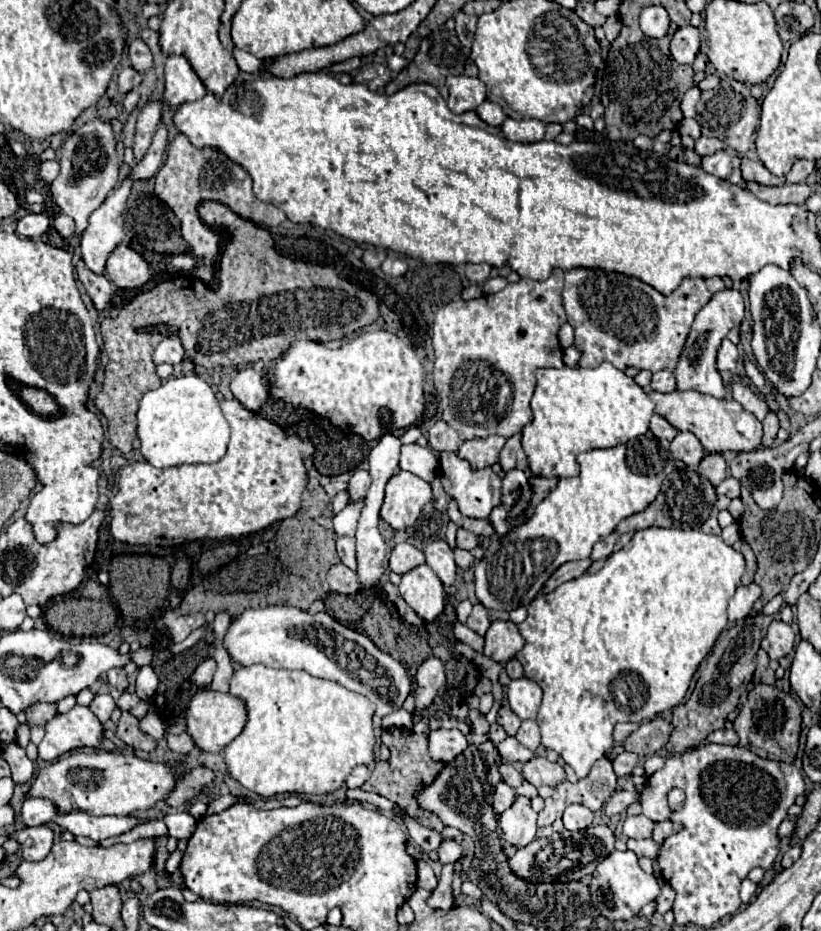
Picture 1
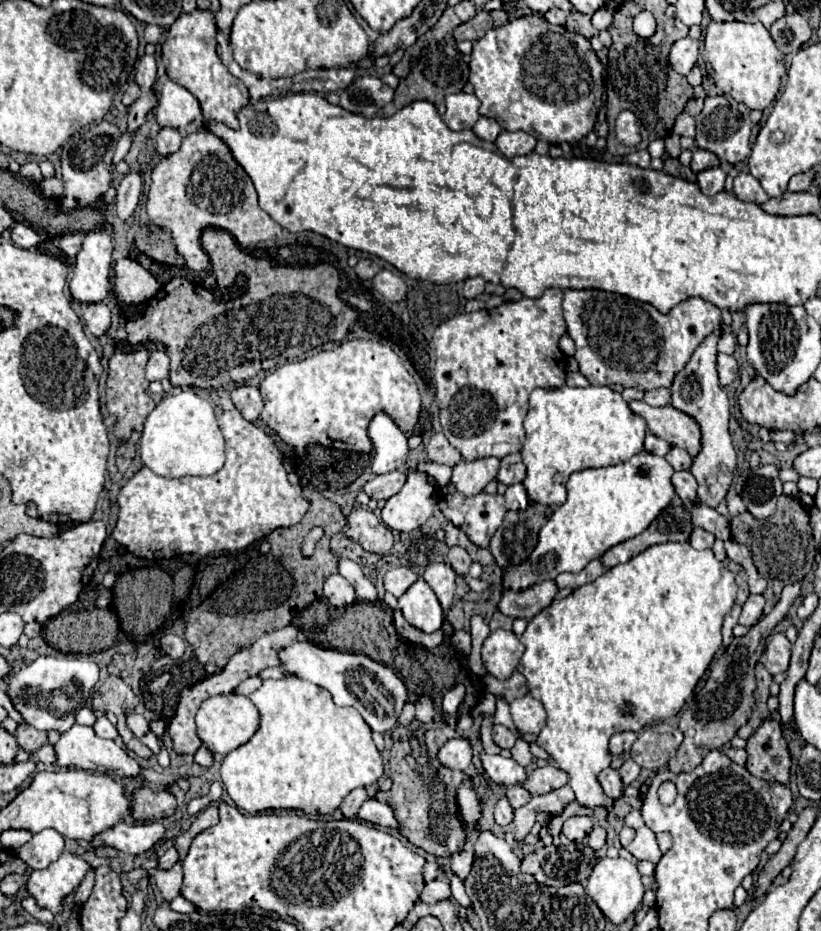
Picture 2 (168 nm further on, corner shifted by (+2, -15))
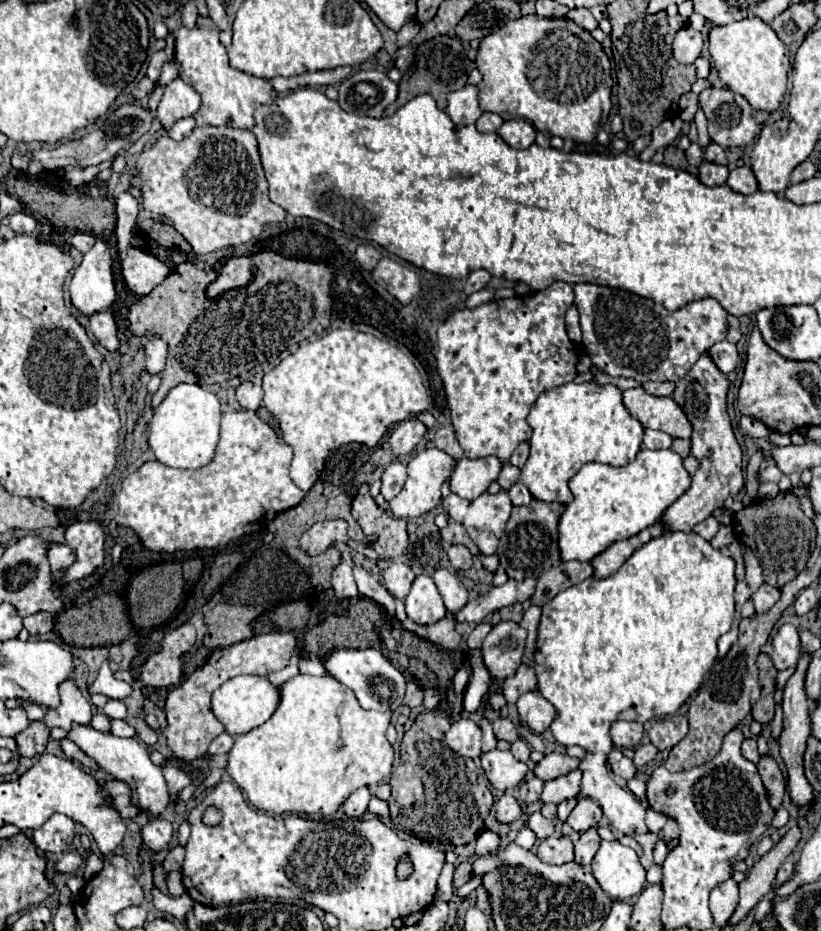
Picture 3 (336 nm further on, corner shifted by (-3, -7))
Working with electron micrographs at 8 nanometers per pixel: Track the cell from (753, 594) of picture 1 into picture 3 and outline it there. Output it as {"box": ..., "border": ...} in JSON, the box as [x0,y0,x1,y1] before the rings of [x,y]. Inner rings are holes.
{"box":[751,584,779,614],"border":[[[763,584],[763,586],[751,596],[751,600],[753,600],[755,612],[757,612],[757,614],[763,614],[763,612],[767,612],[767,610],[779,600],[779,590],[773,588],[773,586],[769,586],[769,584]]]}

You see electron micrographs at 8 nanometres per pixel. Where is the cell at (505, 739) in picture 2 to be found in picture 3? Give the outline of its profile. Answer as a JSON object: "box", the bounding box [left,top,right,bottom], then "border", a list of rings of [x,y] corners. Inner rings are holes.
{"box":[493,718,519,742],"border":[[[497,718],[493,722],[493,730],[497,740],[507,740],[507,742],[515,742],[519,738],[519,730],[515,728],[515,724],[509,718]]]}

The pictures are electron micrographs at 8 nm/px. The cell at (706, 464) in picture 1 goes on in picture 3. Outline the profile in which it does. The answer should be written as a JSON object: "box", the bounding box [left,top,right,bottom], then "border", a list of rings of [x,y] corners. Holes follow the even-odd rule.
{"box":[663,352,743,532],"border":[[[709,352],[701,354],[699,360],[691,366],[691,370],[677,382],[673,400],[683,408],[687,418],[693,424],[691,436],[691,454],[699,462],[699,470],[693,476],[689,490],[675,500],[663,514],[663,520],[669,524],[669,530],[691,532],[697,522],[703,522],[715,508],[721,508],[727,496],[739,494],[743,488],[743,472],[741,472],[741,446],[733,434],[731,420],[727,414],[727,376],[715,366]]]}

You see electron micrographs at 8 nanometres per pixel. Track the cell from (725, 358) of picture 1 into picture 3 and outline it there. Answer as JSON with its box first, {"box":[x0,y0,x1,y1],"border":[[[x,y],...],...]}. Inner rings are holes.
{"box":[709,340,739,374],"border":[[[721,340],[717,344],[713,344],[709,348],[709,354],[713,358],[713,362],[717,364],[717,368],[723,372],[723,374],[729,374],[737,368],[737,362],[739,362],[739,354],[737,354],[737,348],[735,344],[727,342],[727,340]]]}

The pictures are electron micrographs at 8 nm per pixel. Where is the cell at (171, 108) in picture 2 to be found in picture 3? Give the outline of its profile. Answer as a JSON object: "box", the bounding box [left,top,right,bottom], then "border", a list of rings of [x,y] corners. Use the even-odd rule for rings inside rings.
{"box":[157,78,201,128],"border":[[[175,78],[163,90],[163,98],[157,108],[157,118],[163,124],[163,128],[171,128],[177,120],[193,116],[199,110],[199,106],[201,96],[181,78]]]}

